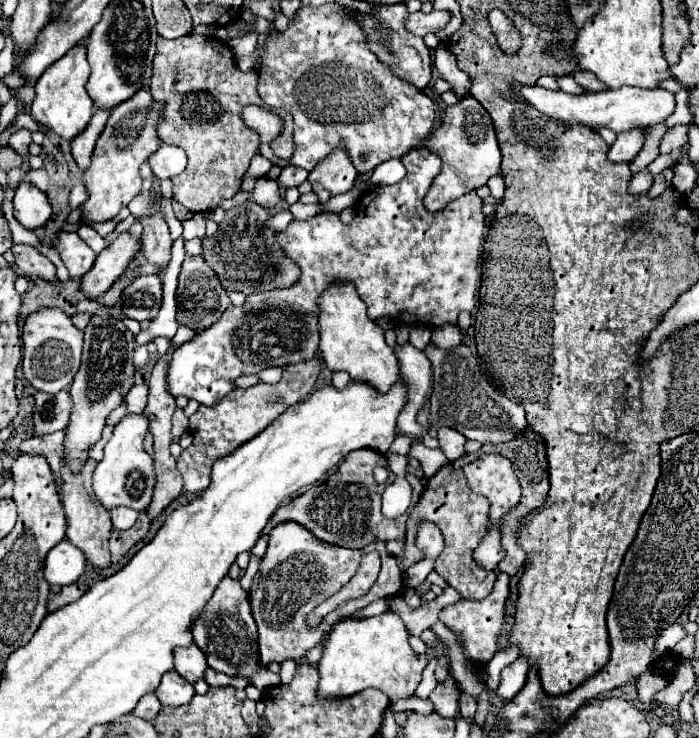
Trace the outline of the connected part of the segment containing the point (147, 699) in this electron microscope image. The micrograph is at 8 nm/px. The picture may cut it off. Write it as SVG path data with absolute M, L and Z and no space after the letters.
M148 693L148 695L144 695L144 697L140 699L140 703L136 705L136 709L134 709L132 713L134 713L136 717L146 719L146 721L154 721L154 717L160 713L160 709L162 709L162 705L160 705L156 693Z

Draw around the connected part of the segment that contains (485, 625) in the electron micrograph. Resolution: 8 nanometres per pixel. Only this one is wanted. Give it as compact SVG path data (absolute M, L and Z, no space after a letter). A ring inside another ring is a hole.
M500 571L498 579L496 579L496 585L492 589L492 593L486 597L486 601L458 601L446 609L440 611L440 621L456 631L456 633L462 633L464 639L466 639L466 655L478 663L488 663L492 659L492 655L496 653L496 641L498 641L498 635L502 631L502 623L504 623L504 605L506 605L506 597L508 597L508 581L510 577Z

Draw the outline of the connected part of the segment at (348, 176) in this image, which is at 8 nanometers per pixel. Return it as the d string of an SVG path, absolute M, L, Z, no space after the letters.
M334 151L330 157L326 157L326 161L322 161L322 165L316 165L308 175L312 191L318 195L320 205L352 189L356 177L358 173L344 151Z

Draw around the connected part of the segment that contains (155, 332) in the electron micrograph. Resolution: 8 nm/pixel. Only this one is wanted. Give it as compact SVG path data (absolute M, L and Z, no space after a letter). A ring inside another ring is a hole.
M176 239L172 245L172 259L168 263L166 273L162 275L164 281L164 301L158 313L158 319L154 319L150 323L148 329L144 329L142 333L136 336L138 345L146 345L152 342L156 337L168 337L172 339L176 335L176 329L180 327L176 313L178 313L178 301L176 301L176 287L178 287L178 273L180 273L180 265L184 261L184 239Z

